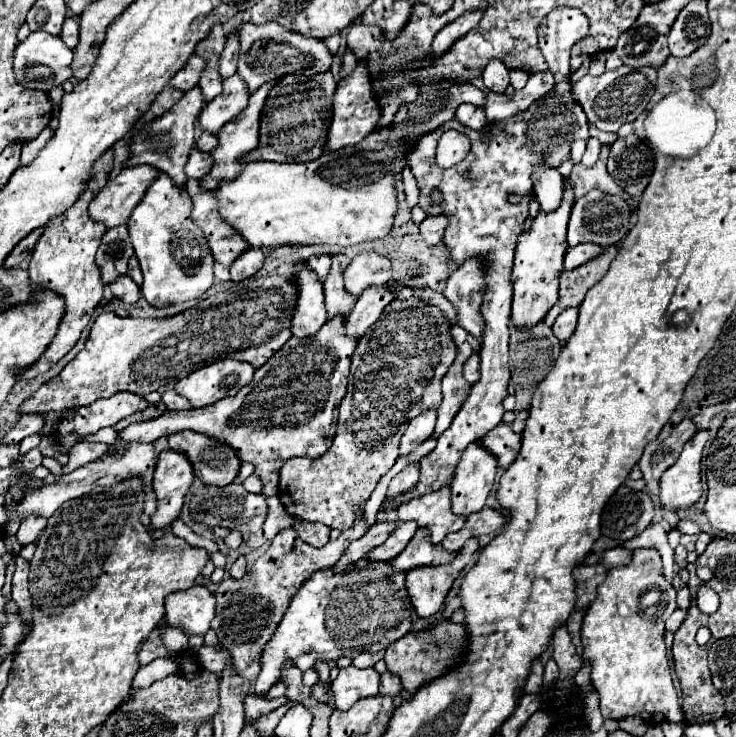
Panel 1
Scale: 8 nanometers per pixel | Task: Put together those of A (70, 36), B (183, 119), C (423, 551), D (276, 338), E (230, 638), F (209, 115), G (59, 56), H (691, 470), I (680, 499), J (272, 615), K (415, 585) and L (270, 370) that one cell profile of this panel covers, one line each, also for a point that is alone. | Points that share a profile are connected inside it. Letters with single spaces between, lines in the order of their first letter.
A
B
C
D
E J
F
G
H I
K
L

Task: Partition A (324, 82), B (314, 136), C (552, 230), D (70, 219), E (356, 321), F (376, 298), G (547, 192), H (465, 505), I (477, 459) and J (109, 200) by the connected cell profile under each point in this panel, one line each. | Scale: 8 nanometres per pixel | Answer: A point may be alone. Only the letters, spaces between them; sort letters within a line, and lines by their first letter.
A B
C
D
E F
G
H I
J

